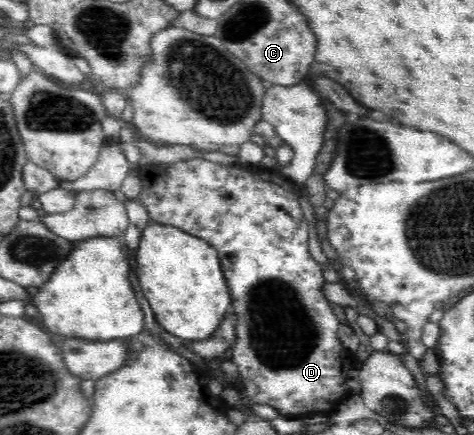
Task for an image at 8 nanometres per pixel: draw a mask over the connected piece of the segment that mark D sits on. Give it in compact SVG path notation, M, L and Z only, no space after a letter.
M187 158L175 163L157 163L151 169L149 169L149 164L145 164L145 167L139 169L139 173L141 173L143 184L138 199L145 206L151 221L181 228L183 231L189 232L189 235L197 236L199 239L206 241L217 250L223 269L222 273L224 273L226 279L226 287L228 287L230 293L233 314L236 315L237 319L234 327L237 341L231 348L233 354L231 361L237 366L241 375L241 385L243 385L245 395L251 401L255 401L255 404L275 407L281 417L285 417L285 415L303 415L303 417L307 417L307 415L315 415L315 413L321 413L321 411L331 411L333 413L337 409L337 403L347 395L347 390L349 390L347 378L349 370L356 360L356 354L343 347L343 343L339 339L339 325L341 325L340 318L342 315L329 306L329 300L325 299L321 290L326 281L321 266L317 264L317 261L308 251L309 227L307 221L303 218L299 197L287 187L281 187L277 183L269 183L267 179L261 179L261 177L253 175L251 169L239 169L239 164L223 165L204 158Z

